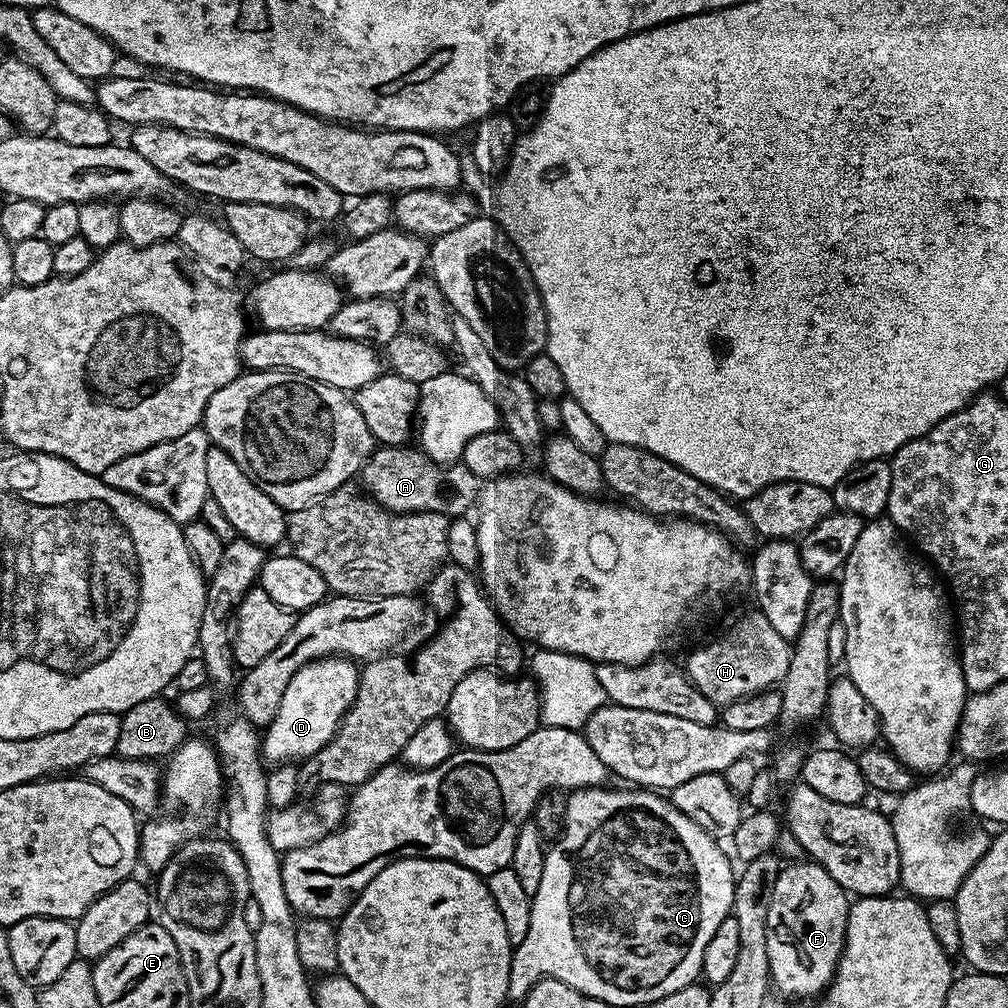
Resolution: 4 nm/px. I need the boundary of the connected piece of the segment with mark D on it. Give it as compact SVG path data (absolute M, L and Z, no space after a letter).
M324 656L310 662L290 678L286 694L278 706L278 714L262 732L262 756L279 766L285 762L303 762L334 738L349 706L354 702L360 668L343 656Z

